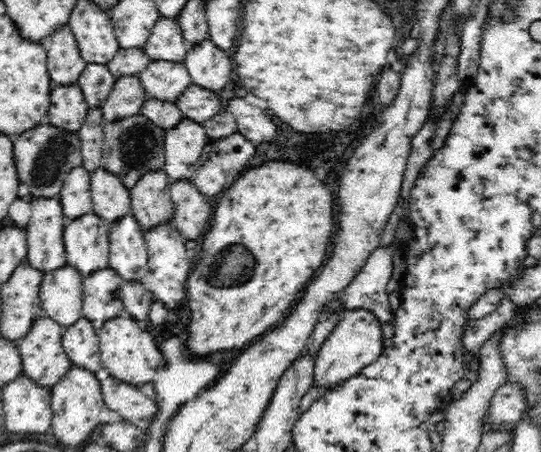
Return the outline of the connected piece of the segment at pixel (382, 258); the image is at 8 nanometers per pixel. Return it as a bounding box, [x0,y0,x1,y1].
[336,240,400,323]

